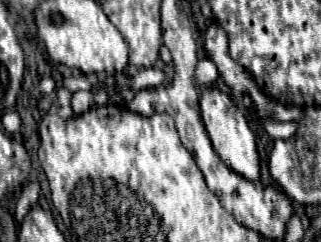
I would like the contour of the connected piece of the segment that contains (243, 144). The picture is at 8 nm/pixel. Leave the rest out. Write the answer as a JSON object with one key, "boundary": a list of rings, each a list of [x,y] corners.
{"boundary":[[[206,87],[206,89],[200,93],[198,109],[200,109],[200,115],[202,115],[202,123],[204,123],[204,127],[206,127],[206,133],[210,135],[212,147],[214,147],[214,151],[218,153],[218,157],[220,157],[232,171],[236,171],[238,175],[242,175],[244,179],[258,183],[258,179],[260,179],[260,165],[258,165],[256,139],[254,139],[254,133],[252,133],[250,127],[248,127],[246,117],[244,117],[242,111],[236,107],[234,99],[232,99],[228,93],[216,89],[216,87]]]}

